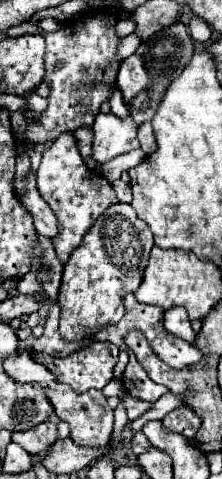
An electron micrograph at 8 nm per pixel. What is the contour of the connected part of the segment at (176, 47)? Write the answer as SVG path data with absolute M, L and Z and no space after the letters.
M177 22L165 28L163 32L157 32L155 36L141 42L139 48L121 62L121 68L117 74L117 88L121 90L123 102L137 124L151 120L151 116L155 114L155 108L159 106L159 100L163 98L167 82L171 82L185 68L187 60L191 60L193 50L195 50L193 38L187 34L185 26Z

